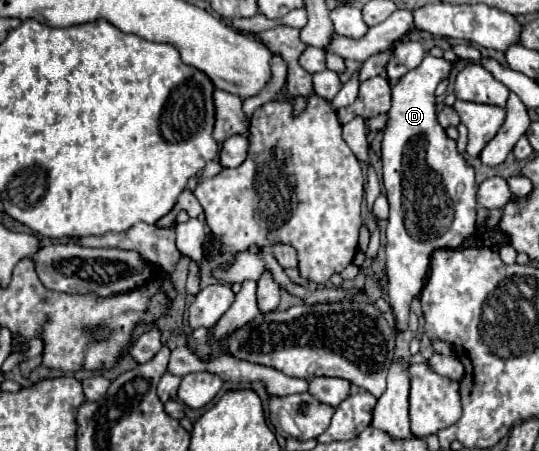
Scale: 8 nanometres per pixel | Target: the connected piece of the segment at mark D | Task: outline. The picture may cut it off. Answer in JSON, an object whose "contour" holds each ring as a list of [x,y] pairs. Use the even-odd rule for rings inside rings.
{"contour":[[[430,53],[420,67],[402,75],[392,87],[392,107],[388,111],[388,123],[382,139],[382,163],[384,163],[384,187],[390,203],[390,217],[386,227],[386,273],[390,305],[396,317],[396,329],[406,329],[410,301],[422,291],[430,269],[430,257],[436,249],[458,249],[476,229],[476,191],[474,167],[456,149],[456,141],[448,139],[444,127],[438,123],[436,113],[436,87],[448,77],[452,63],[436,59]]]}

